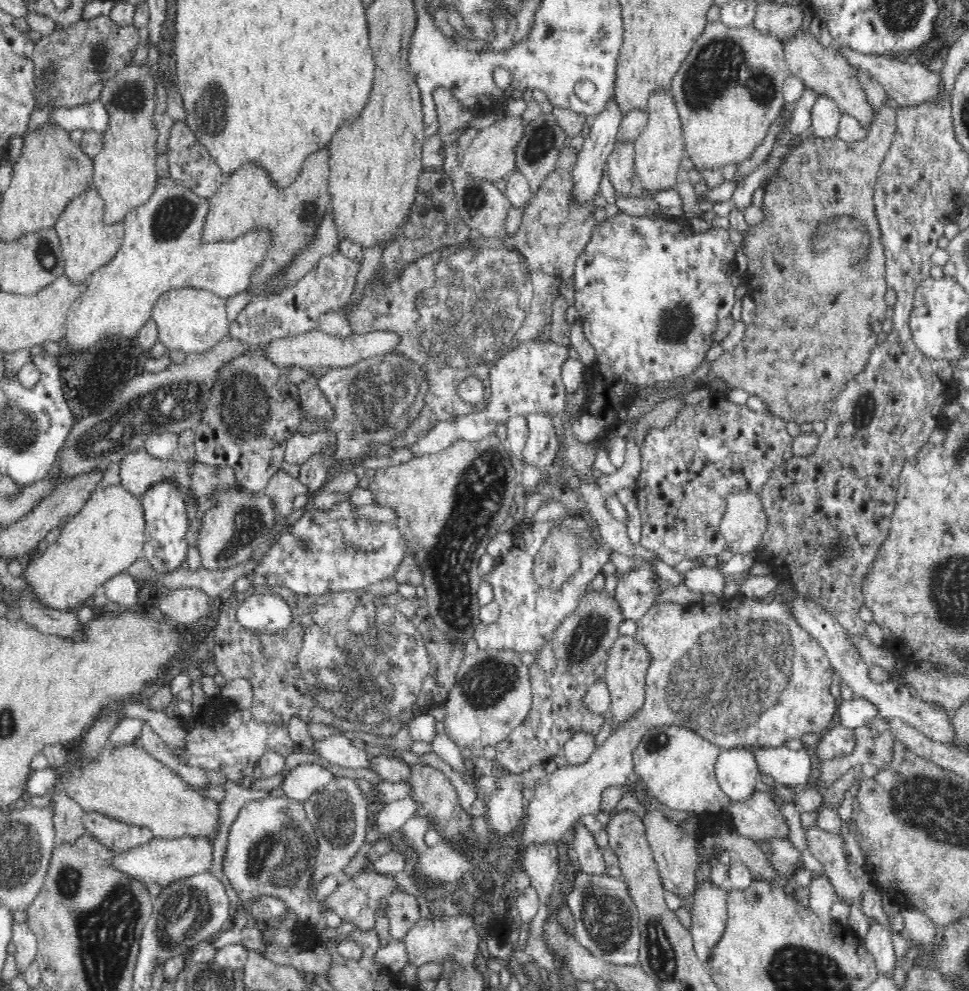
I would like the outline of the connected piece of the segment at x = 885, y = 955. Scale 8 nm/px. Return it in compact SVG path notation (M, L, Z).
M871 918L868 930L864 934L864 944L874 958L877 972L891 971L896 966L896 956L892 946L890 932L882 926L880 920Z

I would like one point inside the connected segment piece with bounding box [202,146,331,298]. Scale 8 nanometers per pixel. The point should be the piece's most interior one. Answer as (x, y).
(249, 198)

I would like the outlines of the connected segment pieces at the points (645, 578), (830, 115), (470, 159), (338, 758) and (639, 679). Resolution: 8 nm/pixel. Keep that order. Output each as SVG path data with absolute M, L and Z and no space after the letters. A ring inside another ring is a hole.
M636 559L636 570L619 578L613 599L617 602L624 621L636 622L642 618L660 595L659 588L656 588L653 582L654 574L647 561Z
M816 95L811 110L810 136L821 139L824 144L838 134L841 111L828 96Z
M505 117L491 126L478 131L469 147L465 150L462 160L460 160L461 170L472 173L474 177L488 179L493 182L498 179L506 179L515 169L516 148L524 136L524 118Z
M341 733L328 734L320 740L313 740L312 752L316 756L328 760L330 764L346 768L367 768L369 754L373 750L366 752L362 748L352 745L352 740L346 738Z
M620 635L610 647L606 660L605 680L610 693L611 731L618 728L620 722L624 722L628 716L632 716L643 701L645 691L646 670L648 670L649 656L647 650L637 644L631 635Z

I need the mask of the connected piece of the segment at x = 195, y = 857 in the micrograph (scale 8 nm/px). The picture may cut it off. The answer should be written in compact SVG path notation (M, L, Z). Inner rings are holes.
M192 835L183 836L177 839L159 839L139 847L132 848L126 852L117 853L114 858L114 865L140 880L143 883L153 882L161 887L168 886L180 878L191 877L196 874L203 874L212 868L214 860L214 840L216 836Z

